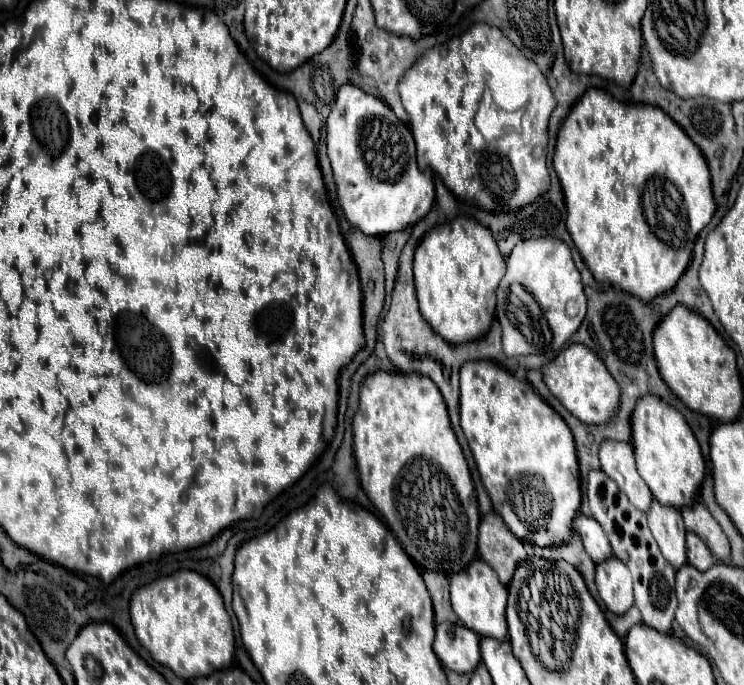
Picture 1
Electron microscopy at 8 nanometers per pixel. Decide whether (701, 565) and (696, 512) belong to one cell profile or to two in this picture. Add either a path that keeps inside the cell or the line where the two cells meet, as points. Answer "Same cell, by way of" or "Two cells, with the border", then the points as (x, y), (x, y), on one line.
Two cells, with the border (687, 532), (699, 535), (700, 539), (706, 544), (706, 547), (713, 553), (716, 561)

